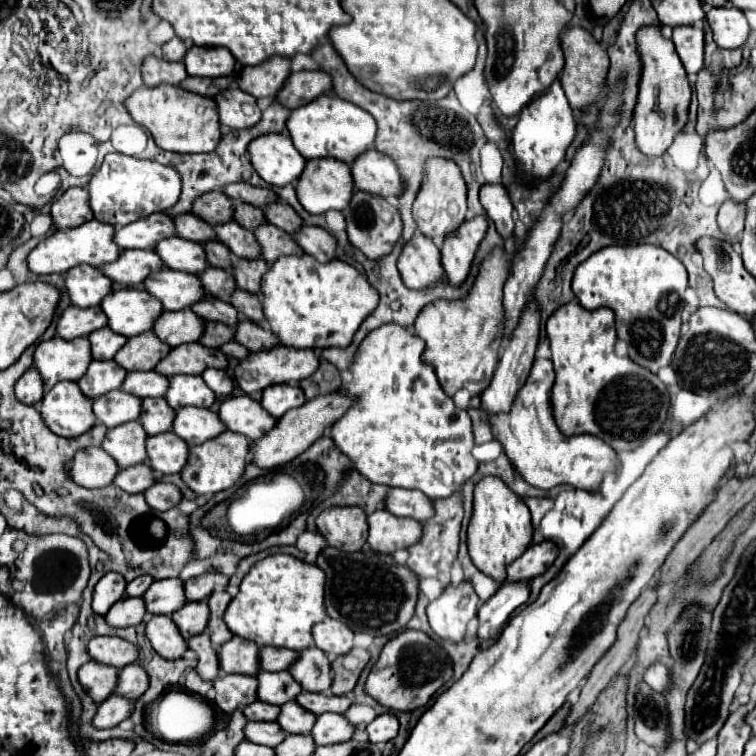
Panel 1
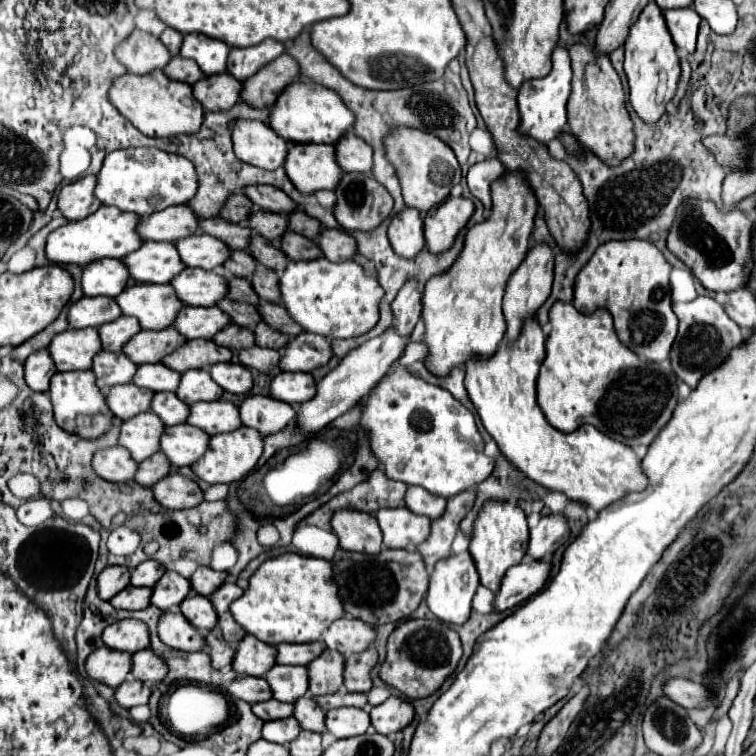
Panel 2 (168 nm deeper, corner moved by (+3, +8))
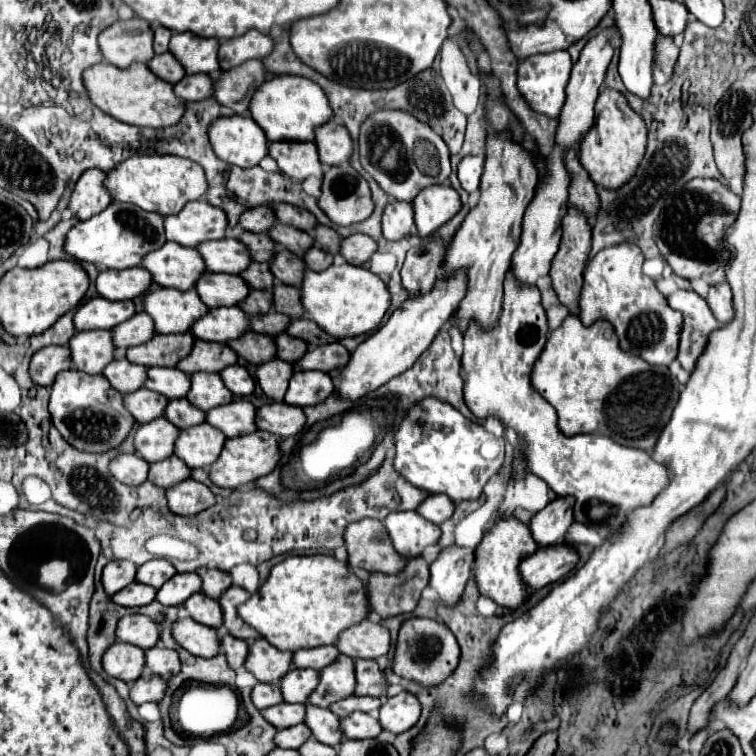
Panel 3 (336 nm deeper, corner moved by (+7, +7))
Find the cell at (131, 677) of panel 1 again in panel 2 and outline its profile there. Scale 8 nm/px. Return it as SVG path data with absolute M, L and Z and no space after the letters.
M150 648L138 650L132 656L132 676L148 684L158 684L166 678L166 662L162 662L162 658L158 658Z

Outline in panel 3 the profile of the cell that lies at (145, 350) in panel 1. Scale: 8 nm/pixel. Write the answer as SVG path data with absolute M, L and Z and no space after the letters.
M174 333L174 335L154 335L148 343L130 347L126 351L126 359L144 367L174 367L178 359L186 357L192 351L194 337L190 333Z

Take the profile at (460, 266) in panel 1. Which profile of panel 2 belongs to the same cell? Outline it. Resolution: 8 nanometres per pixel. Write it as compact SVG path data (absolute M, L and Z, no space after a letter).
M450 196L438 208L426 212L424 216L424 236L426 248L432 254L440 254L448 250L456 238L456 234L466 226L470 216L474 214L474 204L468 198Z

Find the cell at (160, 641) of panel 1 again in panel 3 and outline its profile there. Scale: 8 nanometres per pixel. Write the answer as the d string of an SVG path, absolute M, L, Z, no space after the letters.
M178 619L172 623L174 641L196 657L214 657L218 653L218 635L212 627L202 627L194 619Z

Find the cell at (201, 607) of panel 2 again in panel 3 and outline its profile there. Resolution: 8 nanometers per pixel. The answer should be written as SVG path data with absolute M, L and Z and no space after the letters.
M194 593L186 603L184 607L188 609L190 617L206 627L220 627L222 625L222 609L218 607L218 601L216 599L210 599L208 595L202 595L202 593Z

